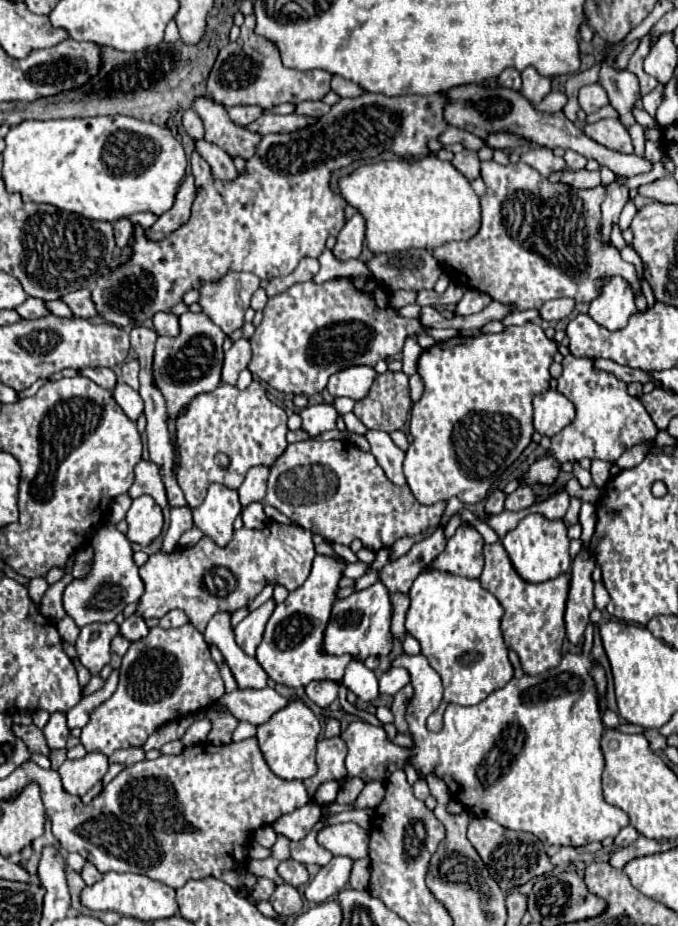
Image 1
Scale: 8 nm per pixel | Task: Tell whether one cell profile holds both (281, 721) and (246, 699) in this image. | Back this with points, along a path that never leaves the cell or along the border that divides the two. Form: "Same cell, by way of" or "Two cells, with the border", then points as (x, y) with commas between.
Two cells, with the border (256, 728), (268, 722), (276, 712), (281, 712), (286, 708), (290, 700)

